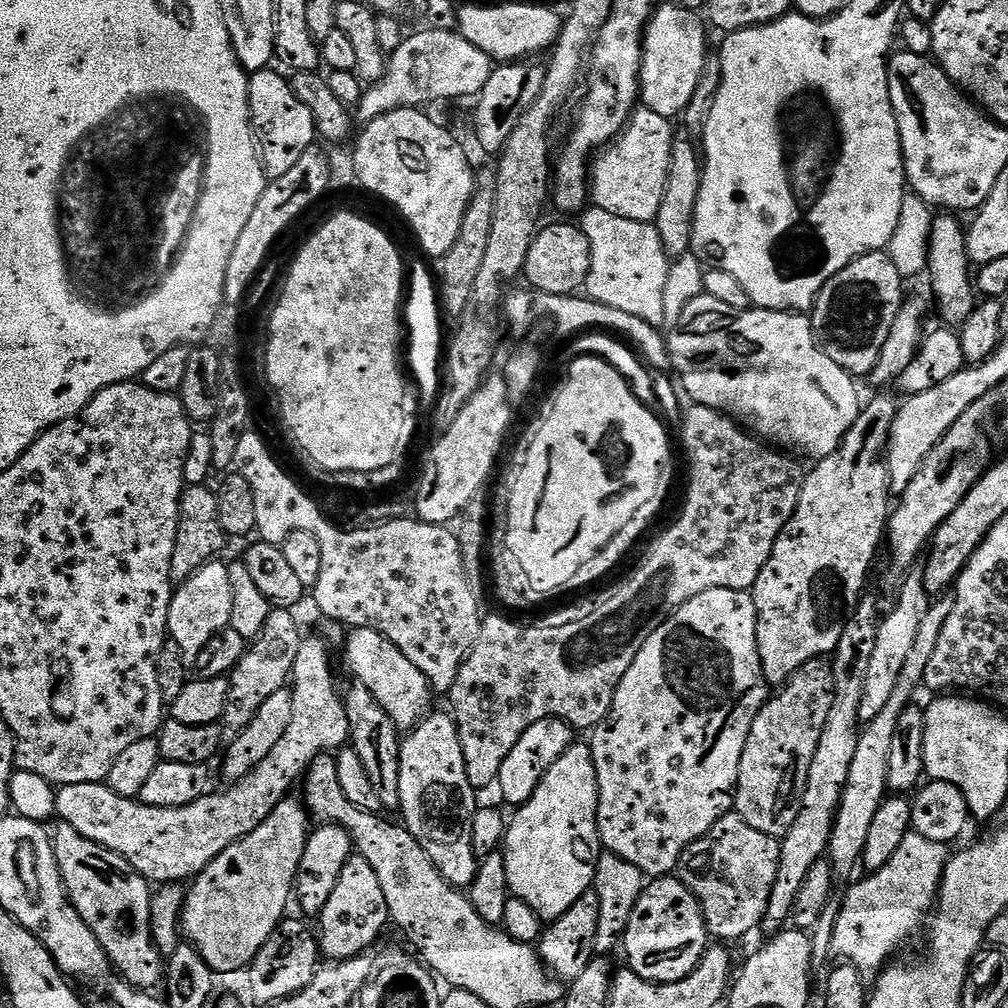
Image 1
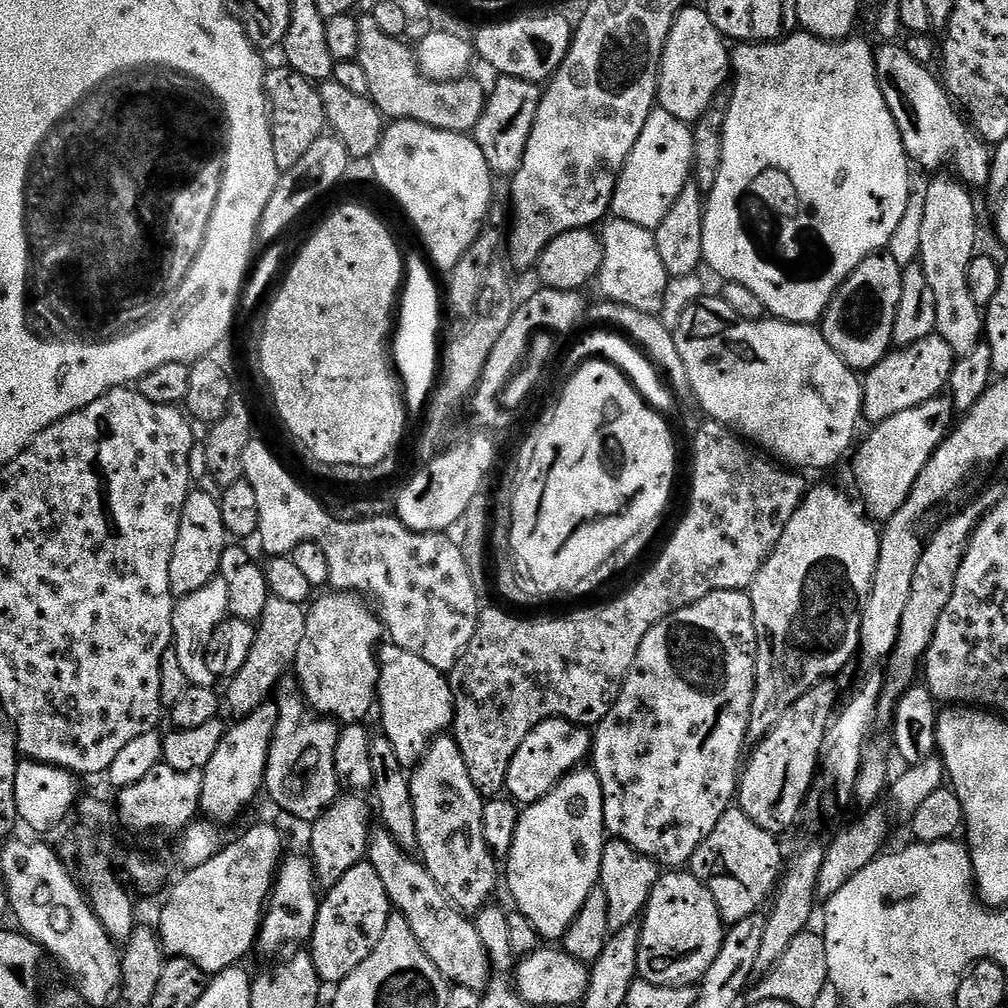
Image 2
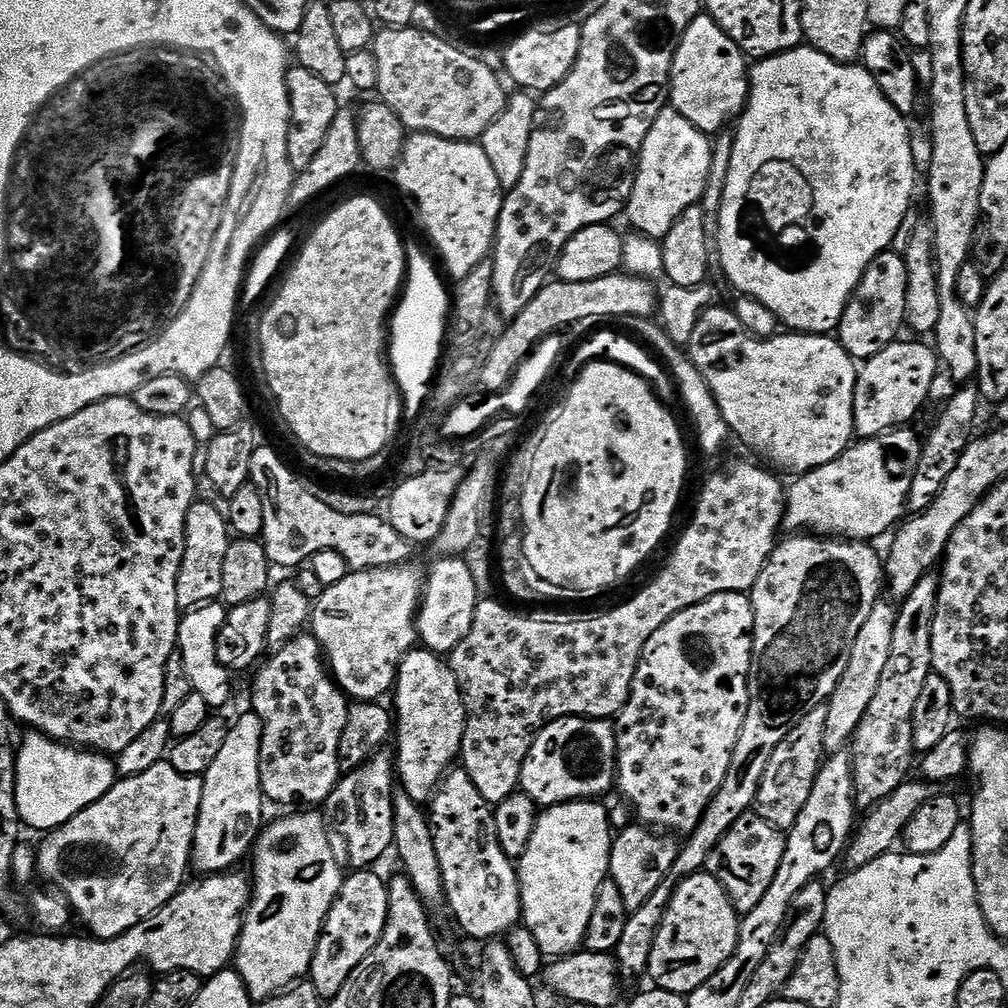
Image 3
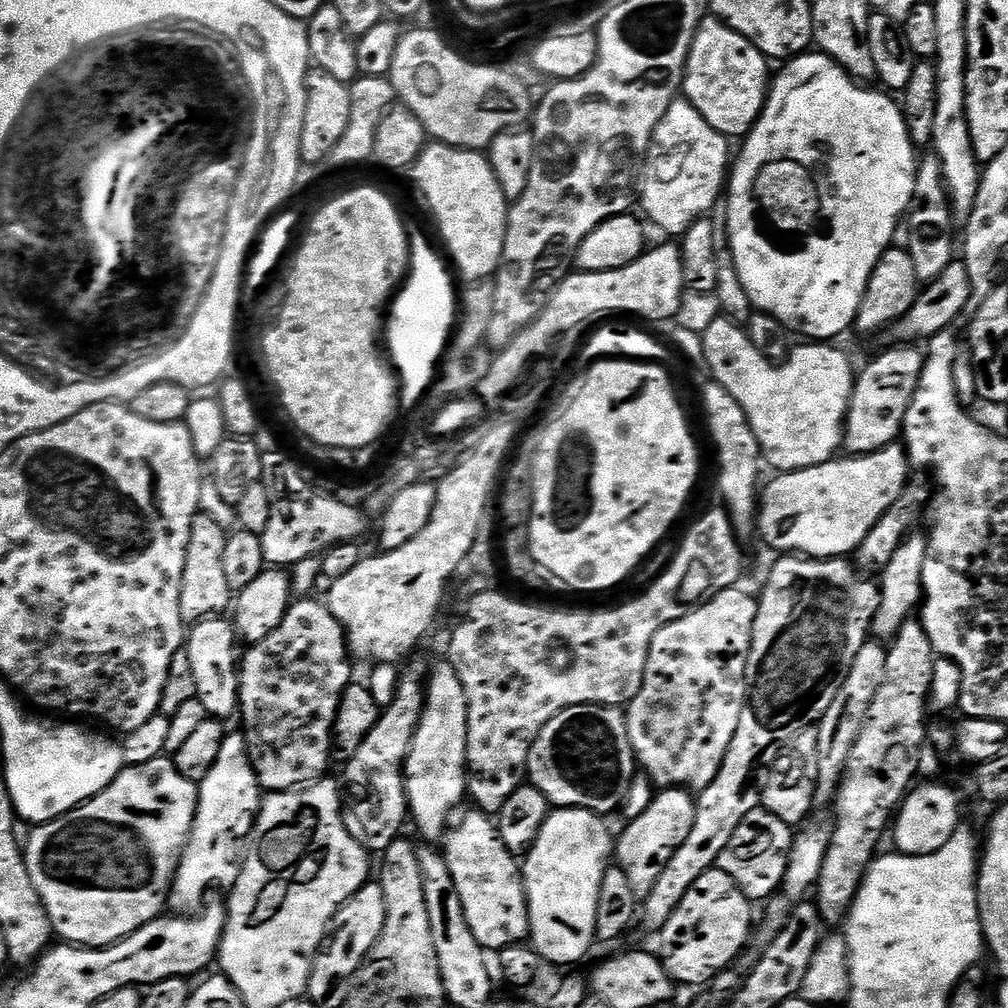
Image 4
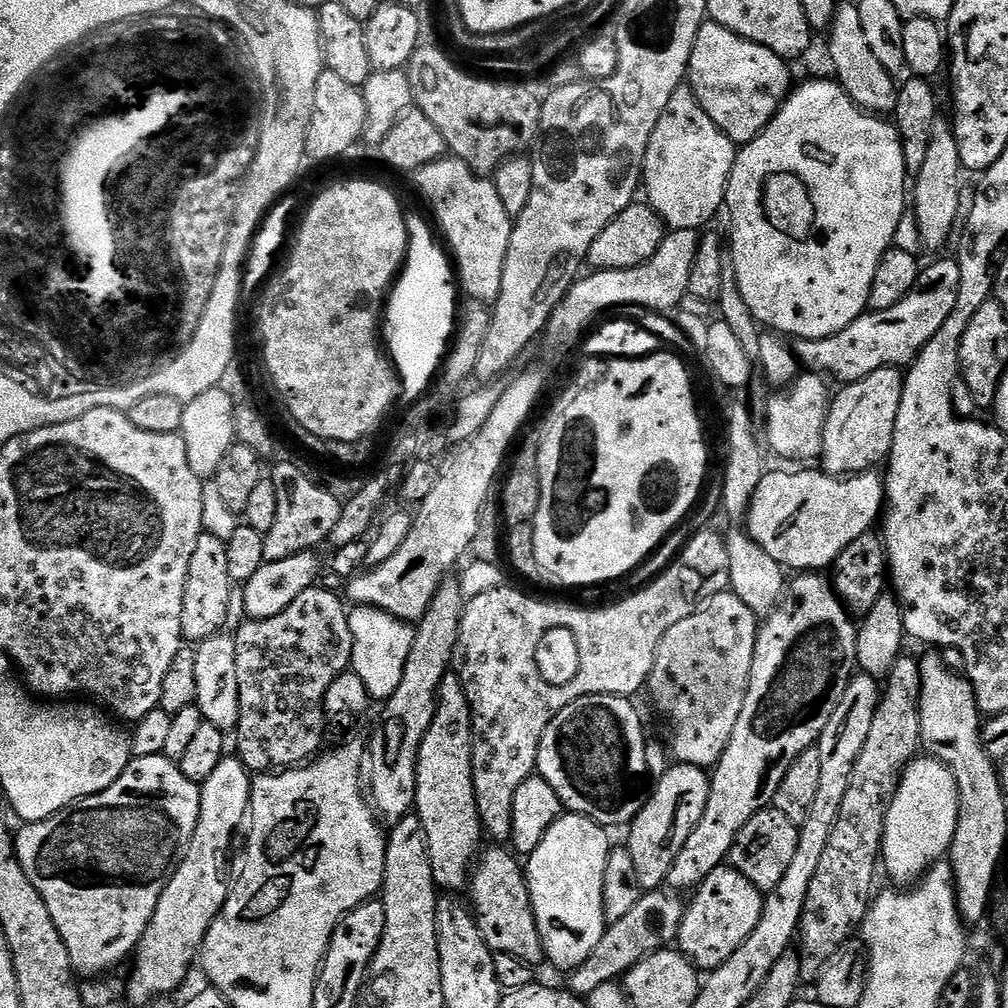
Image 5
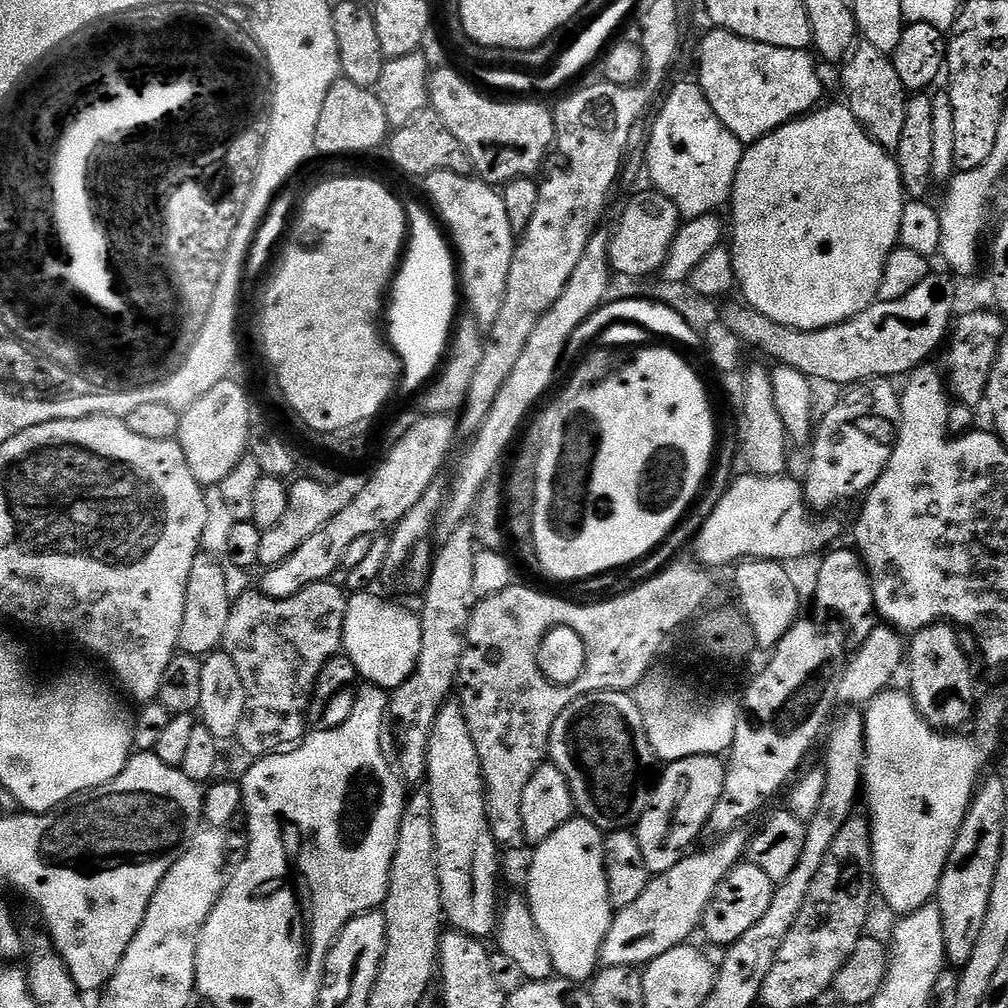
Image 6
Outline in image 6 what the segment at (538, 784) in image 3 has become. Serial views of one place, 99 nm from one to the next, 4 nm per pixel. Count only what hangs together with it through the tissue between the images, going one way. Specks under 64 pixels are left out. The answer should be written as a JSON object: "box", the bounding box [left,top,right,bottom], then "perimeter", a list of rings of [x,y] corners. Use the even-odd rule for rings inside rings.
{"box":[548,692,658,833],"perimeter":[[[591,692],[582,698],[578,698],[570,706],[566,706],[566,710],[562,710],[562,714],[558,714],[554,724],[554,730],[548,743],[548,760],[556,764],[558,770],[562,770],[562,774],[566,774],[566,780],[570,782],[570,790],[576,803],[577,813],[605,833],[631,829],[640,821],[642,814],[646,814],[646,810],[652,805],[652,793],[654,791],[654,772],[652,776],[652,767],[657,767],[658,761],[656,753],[652,751],[650,746],[648,728],[644,725],[642,710],[637,706],[635,699],[627,692]]]}

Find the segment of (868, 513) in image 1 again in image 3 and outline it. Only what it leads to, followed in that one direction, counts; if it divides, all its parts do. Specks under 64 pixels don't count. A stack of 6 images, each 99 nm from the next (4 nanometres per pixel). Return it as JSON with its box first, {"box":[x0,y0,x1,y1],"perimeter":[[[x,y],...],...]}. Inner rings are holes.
{"box":[670,534,886,882],"perimeter":[[[792,534],[787,538],[789,540],[781,539],[777,543],[776,548],[772,551],[772,557],[766,562],[762,574],[758,574],[758,582],[754,582],[750,593],[752,597],[752,609],[754,610],[754,634],[752,635],[752,669],[748,675],[748,709],[746,710],[746,718],[742,722],[742,730],[738,734],[738,742],[734,746],[730,770],[726,774],[726,778],[722,782],[718,794],[714,794],[714,798],[708,803],[708,808],[702,814],[698,826],[685,839],[688,841],[682,844],[682,847],[677,851],[676,861],[670,873],[671,879],[676,882],[682,881],[686,877],[693,876],[694,873],[701,871],[708,863],[708,856],[715,848],[720,847],[722,838],[730,830],[730,826],[734,826],[734,822],[738,818],[749,815],[750,809],[755,805],[756,795],[760,789],[760,779],[766,770],[768,759],[772,757],[772,753],[776,751],[776,747],[788,737],[790,729],[801,719],[802,713],[809,705],[823,705],[828,697],[834,694],[834,690],[838,686],[842,674],[846,674],[846,666],[850,662],[850,650],[854,650],[854,638],[858,638],[858,630],[862,630],[862,625],[866,622],[866,618],[870,616],[870,610],[882,596],[880,584],[882,588],[886,580],[886,568],[882,563],[881,553],[879,556],[872,549],[873,545],[871,543],[857,542],[847,538],[825,538],[820,534]]]}

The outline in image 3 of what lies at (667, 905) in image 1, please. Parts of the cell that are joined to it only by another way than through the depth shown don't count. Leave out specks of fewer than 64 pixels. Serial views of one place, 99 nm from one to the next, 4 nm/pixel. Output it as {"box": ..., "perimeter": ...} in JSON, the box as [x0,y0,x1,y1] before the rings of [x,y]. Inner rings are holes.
{"box":[647,870,741,997],"perimeter":[[[701,870],[679,881],[675,885],[668,909],[664,911],[658,934],[654,938],[654,946],[650,950],[647,979],[652,979],[651,983],[655,987],[683,997],[698,990],[698,986],[702,986],[702,982],[713,976],[734,954],[736,940],[740,936],[741,919],[741,913],[737,912],[736,905],[732,903],[722,882],[711,872]]]}

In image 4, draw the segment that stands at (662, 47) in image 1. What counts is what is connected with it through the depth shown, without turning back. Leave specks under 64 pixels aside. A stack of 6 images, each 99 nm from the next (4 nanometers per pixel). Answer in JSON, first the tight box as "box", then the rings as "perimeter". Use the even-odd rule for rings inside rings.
{"box":[683,18,770,138],"perimeter":[[[706,18],[696,32],[688,61],[684,67],[683,99],[689,100],[694,106],[694,110],[698,110],[698,114],[702,114],[702,118],[706,118],[706,122],[710,122],[710,126],[714,126],[714,130],[718,130],[729,138],[735,138],[735,136],[743,138],[752,131],[752,127],[755,126],[756,120],[760,116],[760,111],[764,108],[764,102],[768,98],[770,87],[768,67],[770,67],[770,61],[768,57],[760,53],[758,46],[754,46],[749,40],[742,38],[742,34],[738,34],[733,28],[728,28],[720,20]]]}

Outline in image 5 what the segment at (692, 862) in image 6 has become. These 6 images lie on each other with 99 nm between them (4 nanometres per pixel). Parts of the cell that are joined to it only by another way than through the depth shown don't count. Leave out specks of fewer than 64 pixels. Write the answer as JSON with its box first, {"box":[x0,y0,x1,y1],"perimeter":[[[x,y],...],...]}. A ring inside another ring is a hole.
{"box":[570,890,685,998],"perimeter":[[[648,890],[618,922],[608,924],[602,934],[602,942],[594,946],[594,954],[586,958],[577,968],[571,969],[570,988],[581,998],[587,998],[602,982],[623,977],[639,960],[645,960],[650,952],[658,952],[680,935],[680,923],[684,917],[685,901],[668,890]],[[672,895],[672,896],[671,896]],[[572,984],[572,985],[571,985]]]}

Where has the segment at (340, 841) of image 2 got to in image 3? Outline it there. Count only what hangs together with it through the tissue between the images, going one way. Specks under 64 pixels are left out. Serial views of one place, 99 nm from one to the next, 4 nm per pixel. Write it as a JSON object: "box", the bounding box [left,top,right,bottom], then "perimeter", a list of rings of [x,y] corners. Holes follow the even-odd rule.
{"box":[322,750,394,870],"perimeter":[[[381,750],[377,752],[376,755],[370,757],[370,759],[368,759],[368,761],[364,763],[362,767],[355,768],[354,771],[341,775],[340,779],[336,782],[336,788],[322,805],[322,815],[330,829],[331,835],[335,837],[339,843],[340,840],[342,843],[344,843],[345,853],[343,852],[343,855],[346,857],[346,860],[346,855],[348,855],[349,862],[353,864],[351,867],[356,870],[368,870],[373,866],[376,866],[376,863],[378,863],[379,860],[387,854],[387,852],[389,855],[390,849],[392,848],[392,839],[394,838],[394,802],[392,801],[392,794],[394,791],[394,760],[393,757],[389,755],[389,753],[388,756],[386,753],[387,751]]]}

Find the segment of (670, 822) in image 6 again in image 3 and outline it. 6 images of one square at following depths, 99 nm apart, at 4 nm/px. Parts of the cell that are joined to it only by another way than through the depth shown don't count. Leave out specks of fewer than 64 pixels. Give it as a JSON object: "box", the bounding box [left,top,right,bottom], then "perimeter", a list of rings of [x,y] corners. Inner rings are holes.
{"box":[608,826,678,913],"perimeter":[[[635,826],[636,828],[624,828],[615,833],[612,841],[612,853],[610,854],[610,862],[608,863],[608,874],[610,879],[618,886],[618,890],[622,890],[622,902],[628,907],[629,913],[636,912],[638,906],[642,906],[650,898],[650,894],[654,894],[654,890],[658,890],[658,886],[662,886],[662,882],[669,879],[672,867],[676,861],[678,844],[671,840],[673,837],[668,834],[657,834],[655,831],[649,830],[644,826]]]}

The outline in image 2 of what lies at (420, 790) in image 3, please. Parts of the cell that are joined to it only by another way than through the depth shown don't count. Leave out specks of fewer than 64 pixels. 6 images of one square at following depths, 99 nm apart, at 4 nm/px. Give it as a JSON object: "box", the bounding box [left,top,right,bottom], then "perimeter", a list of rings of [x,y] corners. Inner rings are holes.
{"box":[378,642,456,766],"perimeter":[[[388,642],[378,652],[380,666],[380,687],[378,689],[378,713],[382,735],[389,740],[398,762],[405,766],[415,766],[431,746],[437,736],[445,735],[452,727],[452,719],[456,716],[456,695],[452,692],[449,677],[439,672],[430,662],[418,658],[418,654],[410,654],[410,650],[402,650],[397,644]]]}

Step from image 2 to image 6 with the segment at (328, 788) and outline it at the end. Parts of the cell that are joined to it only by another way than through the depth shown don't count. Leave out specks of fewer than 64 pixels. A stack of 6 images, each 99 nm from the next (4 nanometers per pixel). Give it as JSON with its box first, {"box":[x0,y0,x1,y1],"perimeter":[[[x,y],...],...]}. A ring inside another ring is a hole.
{"box":[222,582,348,758],"perimeter":[[[321,582],[319,584],[308,584],[300,589],[298,594],[294,594],[290,598],[270,598],[259,590],[249,590],[246,594],[242,594],[242,598],[234,601],[230,610],[230,618],[226,621],[226,634],[222,651],[230,658],[234,658],[234,666],[238,666],[238,674],[242,678],[242,686],[246,686],[246,710],[242,714],[242,722],[238,726],[234,740],[240,743],[240,748],[246,755],[252,756],[248,758],[259,758],[261,756],[270,756],[273,752],[287,749],[289,746],[295,746],[304,739],[309,731],[310,725],[310,709],[312,707],[312,692],[316,688],[318,682],[318,674],[322,674],[322,670],[326,666],[326,662],[330,662],[332,656],[341,655],[343,644],[343,619],[346,618],[348,608],[348,599],[345,589],[336,585],[336,582]]]}

